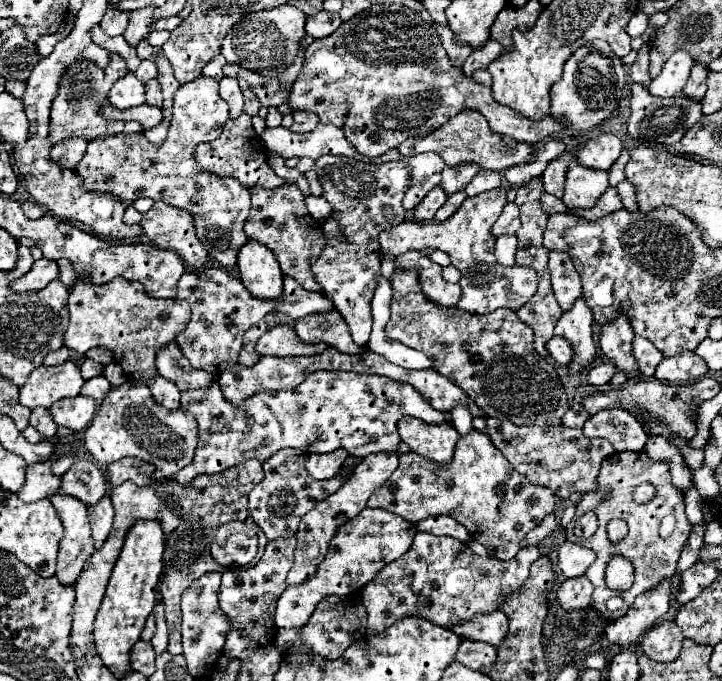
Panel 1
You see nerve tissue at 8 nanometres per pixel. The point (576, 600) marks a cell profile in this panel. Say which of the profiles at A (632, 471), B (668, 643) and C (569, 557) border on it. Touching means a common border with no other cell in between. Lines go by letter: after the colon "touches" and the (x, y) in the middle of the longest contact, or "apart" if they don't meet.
A: touches (592, 586)
B: apart
C: touches (575, 576)

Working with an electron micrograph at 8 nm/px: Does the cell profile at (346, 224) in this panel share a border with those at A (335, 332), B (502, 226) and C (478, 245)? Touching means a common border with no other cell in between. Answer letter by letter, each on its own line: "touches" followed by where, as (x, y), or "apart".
A: touches (349, 328)
B: apart
C: touches (385, 230)

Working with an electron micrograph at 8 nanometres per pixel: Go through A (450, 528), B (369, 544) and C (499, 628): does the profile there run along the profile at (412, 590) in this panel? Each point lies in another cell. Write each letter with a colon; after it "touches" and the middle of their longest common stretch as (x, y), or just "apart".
A: touches (443, 535)
B: touches (389, 562)
C: touches (474, 616)

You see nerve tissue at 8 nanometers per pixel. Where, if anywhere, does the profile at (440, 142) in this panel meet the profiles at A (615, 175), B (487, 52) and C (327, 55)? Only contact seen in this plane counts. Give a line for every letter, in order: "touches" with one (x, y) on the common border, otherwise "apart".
A: apart
B: apart
C: touches (484, 118)

